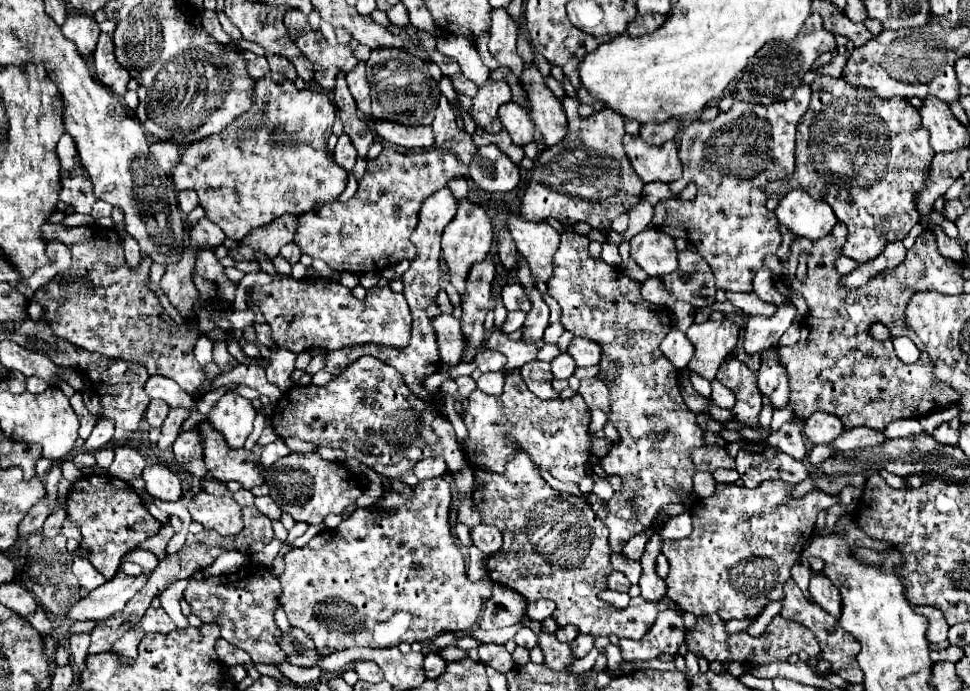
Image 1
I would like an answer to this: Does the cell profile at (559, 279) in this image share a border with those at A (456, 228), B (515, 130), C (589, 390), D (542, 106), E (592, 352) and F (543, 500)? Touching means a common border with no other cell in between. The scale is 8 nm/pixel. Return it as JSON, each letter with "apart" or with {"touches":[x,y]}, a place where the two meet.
{"A":"apart","B":"apart","C":{"touches":[608,391]},"D":"apart","E":{"touches":[596,343]},"F":{"touches":[602,523]}}

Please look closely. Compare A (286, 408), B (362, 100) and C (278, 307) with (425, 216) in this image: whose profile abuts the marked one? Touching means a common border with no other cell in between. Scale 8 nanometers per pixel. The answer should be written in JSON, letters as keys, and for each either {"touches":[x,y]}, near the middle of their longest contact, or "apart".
{"A":{"touches":[397,372]},"B":"apart","C":{"touches":[384,345]}}

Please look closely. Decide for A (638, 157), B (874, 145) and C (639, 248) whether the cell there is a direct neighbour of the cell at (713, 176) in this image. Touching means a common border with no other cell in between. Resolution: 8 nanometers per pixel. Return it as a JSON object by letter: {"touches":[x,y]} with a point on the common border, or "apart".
{"A":{"touches":[680,163]},"B":{"touches":[794,148]},"C":{"touches":[664,232]}}

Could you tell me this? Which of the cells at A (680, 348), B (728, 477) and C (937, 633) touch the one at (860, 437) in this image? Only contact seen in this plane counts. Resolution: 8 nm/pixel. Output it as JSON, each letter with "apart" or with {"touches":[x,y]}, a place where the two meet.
{"A":"apart","B":"apart","C":"apart"}

